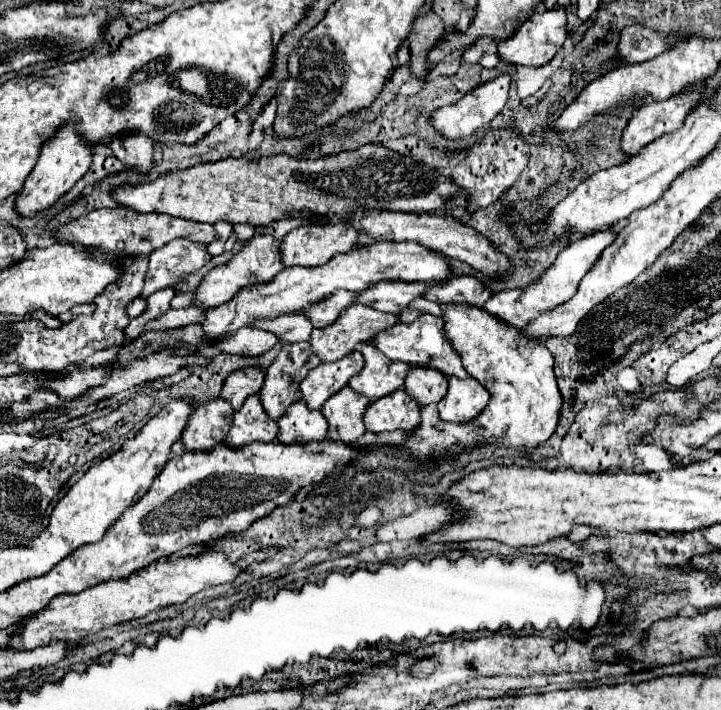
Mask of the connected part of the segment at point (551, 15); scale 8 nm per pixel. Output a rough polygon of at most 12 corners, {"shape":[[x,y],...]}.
{"shape":[[566,10],[532,14],[498,42],[500,60],[544,66],[568,38]]}

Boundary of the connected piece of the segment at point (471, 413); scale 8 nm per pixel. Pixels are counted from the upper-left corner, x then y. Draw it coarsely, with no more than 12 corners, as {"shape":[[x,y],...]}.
{"shape":[[448,376],[438,402],[444,422],[466,424],[488,404],[490,394],[474,378]]}

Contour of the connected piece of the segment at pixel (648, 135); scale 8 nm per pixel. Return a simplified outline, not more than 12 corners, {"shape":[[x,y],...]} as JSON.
{"shape":[[700,94],[644,104],[624,130],[634,156],[654,138],[678,130]]}

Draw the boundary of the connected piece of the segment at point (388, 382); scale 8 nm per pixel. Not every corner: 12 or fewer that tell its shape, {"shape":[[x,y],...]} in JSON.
{"shape":[[362,344],[366,364],[348,388],[378,400],[404,386],[410,364]]}

